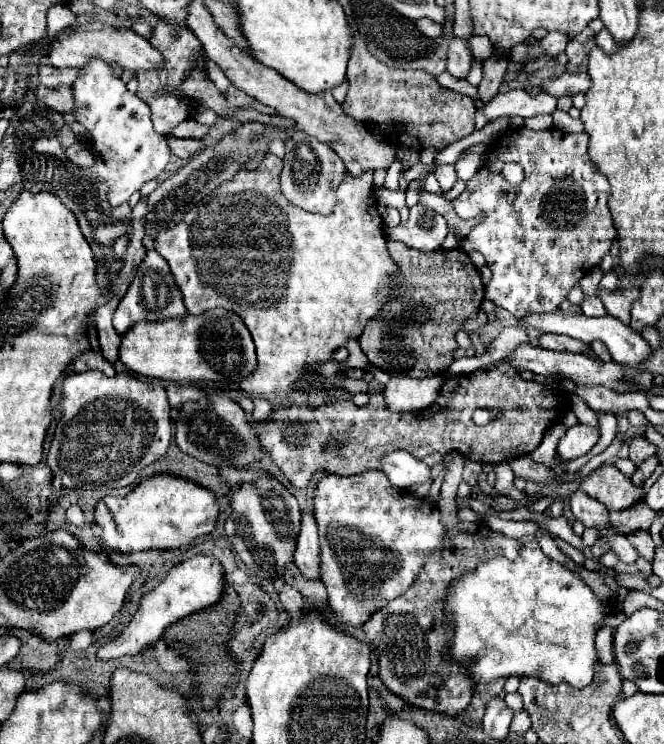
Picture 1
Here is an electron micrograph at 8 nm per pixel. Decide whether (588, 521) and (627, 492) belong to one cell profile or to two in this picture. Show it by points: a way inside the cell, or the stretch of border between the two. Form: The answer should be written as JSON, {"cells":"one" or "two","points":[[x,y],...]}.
{"cells":"two","points":[[579,490],[587,493],[589,497],[593,497],[593,499],[600,501],[603,505],[605,505],[605,507],[608,507],[611,511]]}

